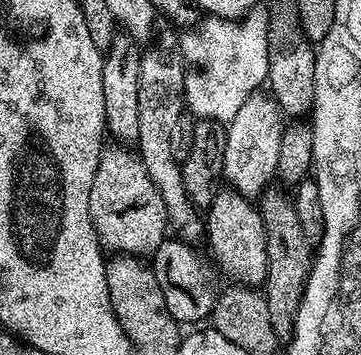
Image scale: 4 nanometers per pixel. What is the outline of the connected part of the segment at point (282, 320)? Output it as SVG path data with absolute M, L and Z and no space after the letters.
M268 187L259 194L257 208L263 216L267 236L267 278L263 280L261 292L269 303L269 319L273 322L273 331L280 339L287 339L295 332L297 307L311 274L313 242L305 235L301 219L295 210L295 202L288 194L286 197L281 190Z

